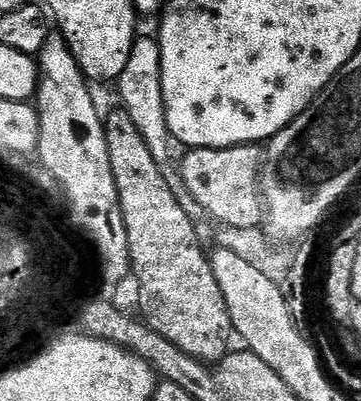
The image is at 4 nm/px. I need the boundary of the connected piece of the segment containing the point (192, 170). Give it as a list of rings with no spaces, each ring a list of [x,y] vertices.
[[[258,144],[234,145],[228,149],[187,149],[184,154],[183,165],[178,166],[179,176],[183,178],[185,187],[189,187],[189,195],[193,195],[193,199],[205,207],[212,222],[220,221],[231,229],[251,229],[262,222],[264,211],[259,196],[261,149]]]

